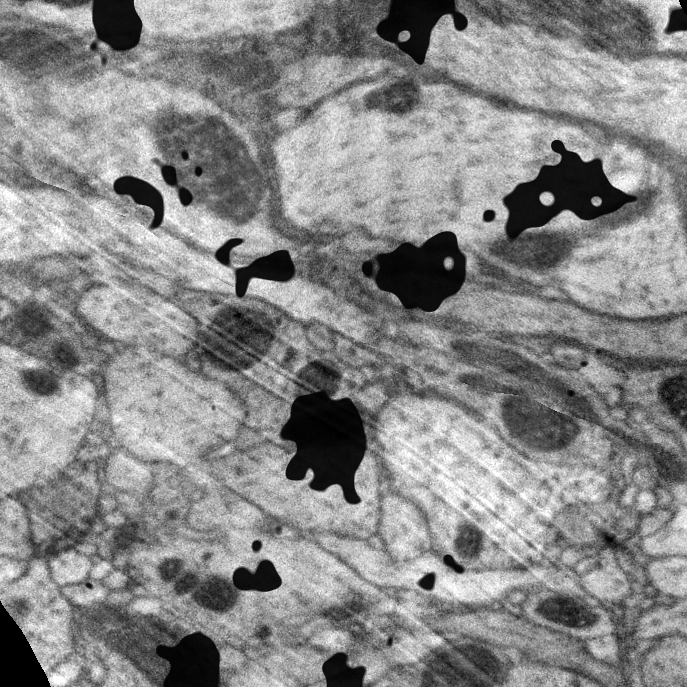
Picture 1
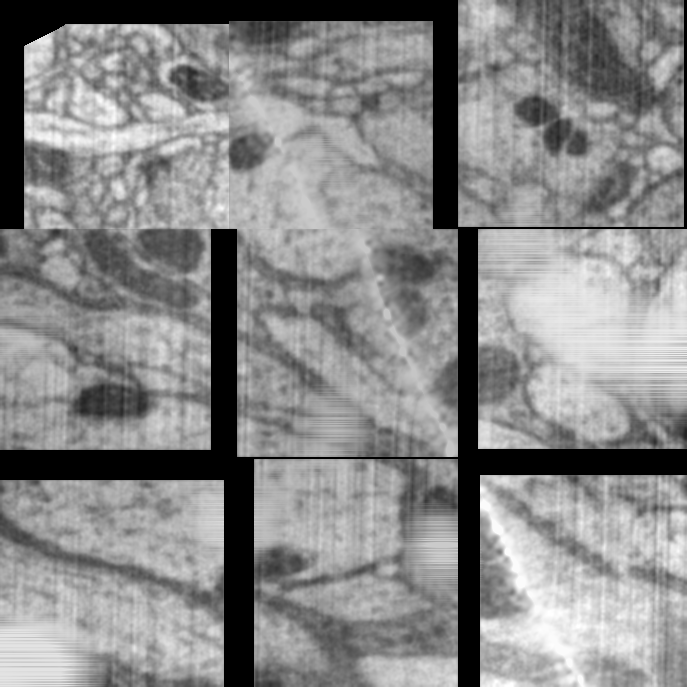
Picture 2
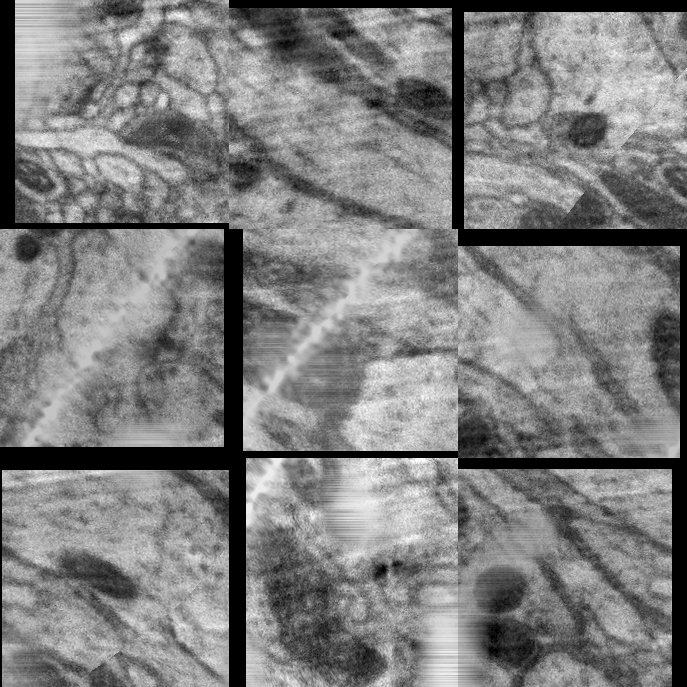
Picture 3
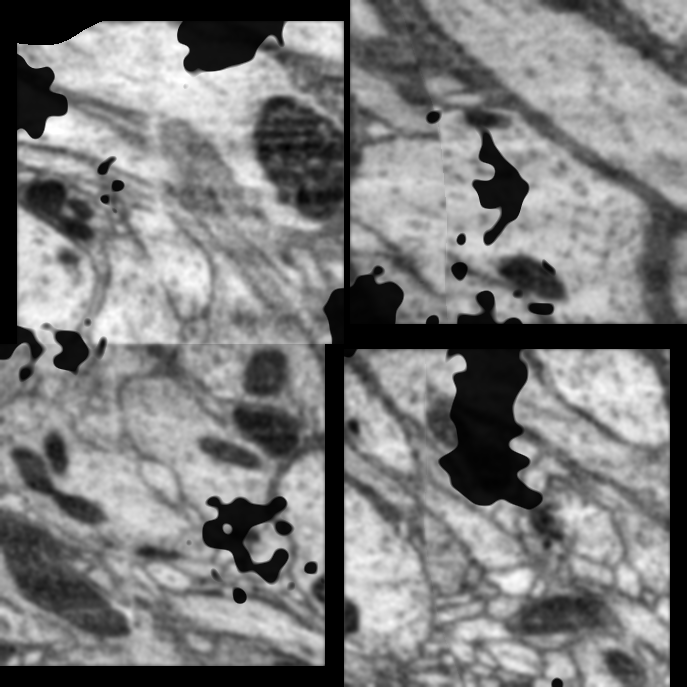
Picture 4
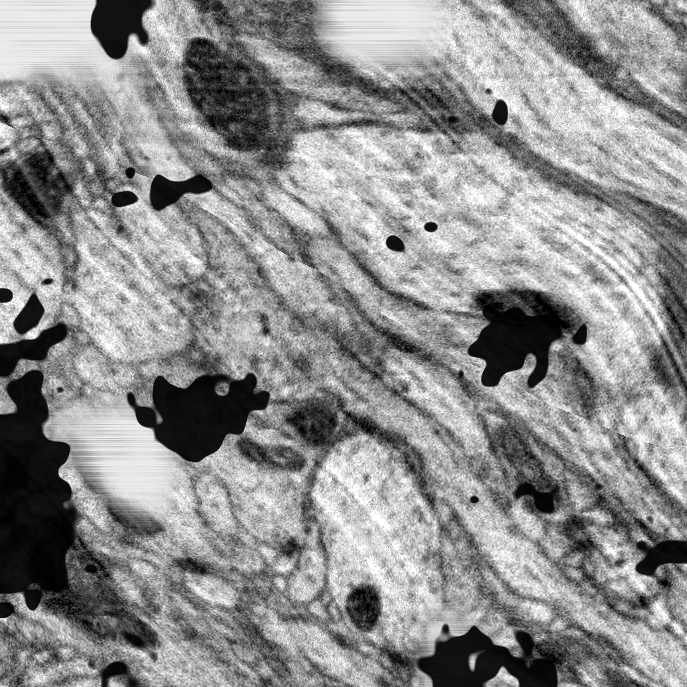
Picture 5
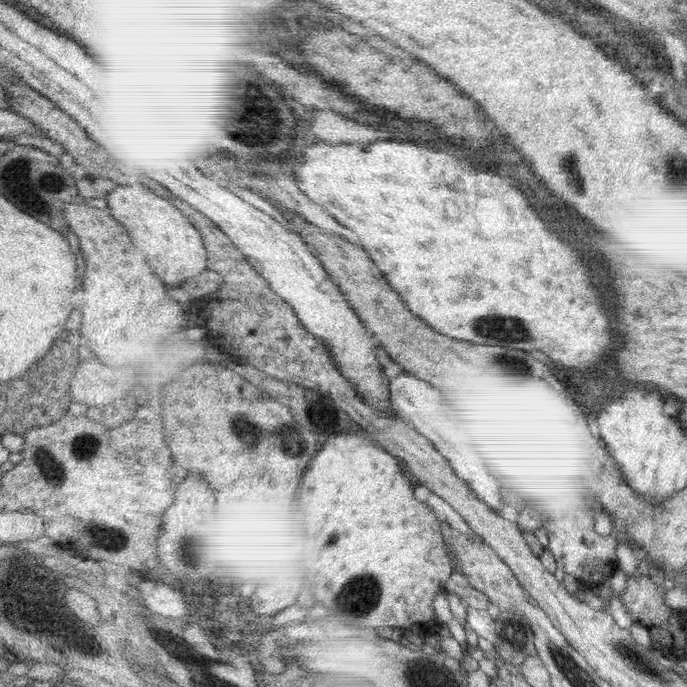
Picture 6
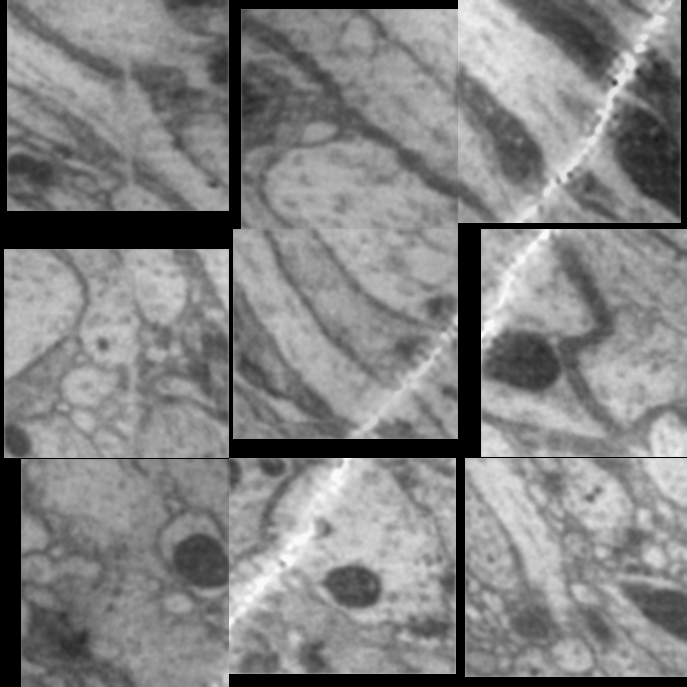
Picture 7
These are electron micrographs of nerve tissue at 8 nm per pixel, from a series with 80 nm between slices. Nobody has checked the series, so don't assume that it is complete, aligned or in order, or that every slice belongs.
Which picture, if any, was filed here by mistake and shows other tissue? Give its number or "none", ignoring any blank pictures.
none

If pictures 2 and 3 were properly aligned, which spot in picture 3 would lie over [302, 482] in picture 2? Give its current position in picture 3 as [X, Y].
[645, 480]

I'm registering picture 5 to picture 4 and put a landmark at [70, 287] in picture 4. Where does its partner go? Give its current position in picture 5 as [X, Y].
[37, 274]

